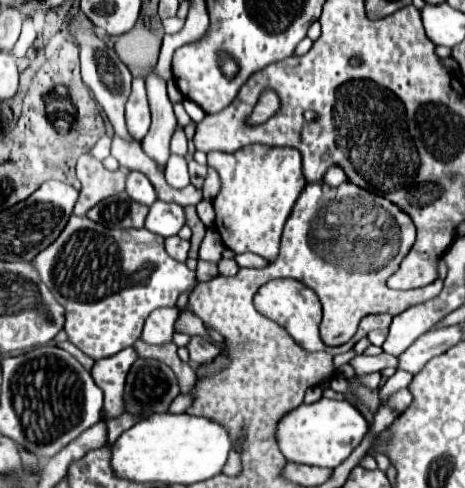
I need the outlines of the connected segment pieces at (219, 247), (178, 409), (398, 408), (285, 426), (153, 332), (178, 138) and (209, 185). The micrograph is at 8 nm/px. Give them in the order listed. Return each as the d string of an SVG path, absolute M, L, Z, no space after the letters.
M208 229L206 237L204 237L202 245L200 245L200 259L204 259L204 261L220 261L222 251L224 251L224 243L222 243L218 231Z
M178 395L178 397L170 403L168 413L184 413L184 411L190 407L190 403L192 403L192 397L190 397L190 395Z
M400 389L400 391L396 391L396 393L390 397L390 401L388 401L388 405L390 405L396 413L406 411L410 403L412 403L412 395L410 395L408 389Z
M322 397L316 403L302 403L296 409L288 411L276 427L276 441L282 455L288 461L318 465L318 467L338 467L362 441L368 431L368 421L364 415L346 399L334 401Z
M160 307L154 309L144 325L142 339L150 345L162 345L172 339L174 333L174 321L178 319L180 309L178 307Z
M176 129L176 133L172 135L172 147L170 147L172 153L184 157L186 155L186 135L184 135L184 129Z
M208 167L208 175L202 185L202 191L204 191L204 199L208 199L208 201L212 201L220 191L220 177L212 167Z

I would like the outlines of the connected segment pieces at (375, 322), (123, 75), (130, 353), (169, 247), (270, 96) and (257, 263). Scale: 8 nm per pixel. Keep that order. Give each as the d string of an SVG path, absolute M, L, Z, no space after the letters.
M276 279L276 281L268 281L264 287L258 289L258 295L254 295L254 307L258 313L262 313L264 317L276 321L280 327L284 327L290 337L300 345L304 347L306 351L326 351L326 353L332 353L332 355L338 355L338 353L346 353L350 351L358 339L362 339L364 335L368 335L368 331L372 329L388 329L392 317L390 315L366 315L362 321L360 321L360 327L356 331L356 335L340 345L340 347L328 347L324 341L320 338L319 325L322 320L322 306L318 295L314 295L314 291L310 291L306 285L302 285L300 281L294 281L294 279Z
M84 19L82 25L76 25L76 23L70 23L70 31L74 33L78 45L80 45L80 63L82 63L82 79L84 83L92 89L96 101L102 105L104 113L108 115L112 127L114 127L114 133L118 137L122 137L124 141L132 141L128 129L126 129L126 123L124 123L124 105L128 101L128 95L130 95L130 83L132 83L132 75L128 71L128 67L118 59L118 55L106 45L104 39L100 39L100 35L96 33L96 27Z
M128 347L118 355L94 363L90 373L96 385L104 391L104 421L124 413L124 381L136 357L136 351Z
M174 235L174 237L168 237L168 239L164 241L164 247L166 247L166 253L168 253L170 257L174 257L176 261L186 261L190 243L184 241L184 239L180 239L178 235Z
M264 91L258 105L254 107L252 115L246 119L248 125L260 125L264 123L266 119L270 119L280 107L280 101L278 101L278 95L274 91Z
M252 253L236 255L236 263L238 263L240 267L256 267L256 269L260 269L260 267L266 267L266 265L268 265L268 261L266 261L266 259L262 259L260 255L252 255Z

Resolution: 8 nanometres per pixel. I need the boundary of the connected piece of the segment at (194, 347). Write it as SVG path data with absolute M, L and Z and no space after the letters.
M198 335L190 337L186 349L188 349L188 353L190 353L190 363L192 363L192 365L210 363L210 361L214 361L214 359L218 357L218 353L220 353L220 349L218 349L214 343L210 343L210 341L206 341L204 337L198 337Z

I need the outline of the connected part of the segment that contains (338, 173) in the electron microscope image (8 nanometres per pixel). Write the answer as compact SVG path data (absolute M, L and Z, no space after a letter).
M330 167L330 171L324 175L324 181L326 181L330 187L338 187L340 183L346 181L346 175L344 175L342 167Z

